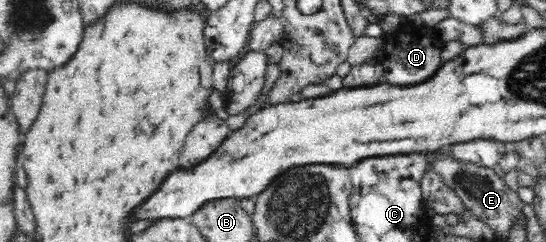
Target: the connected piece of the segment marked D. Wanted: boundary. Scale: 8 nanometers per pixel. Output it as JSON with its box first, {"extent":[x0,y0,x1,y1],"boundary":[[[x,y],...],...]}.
{"extent":[383,20,443,87],"boundary":[[[404,20],[400,27],[384,37],[383,69],[384,81],[399,87],[416,86],[430,80],[431,76],[443,66],[441,48],[443,40],[434,26],[417,25]]]}

